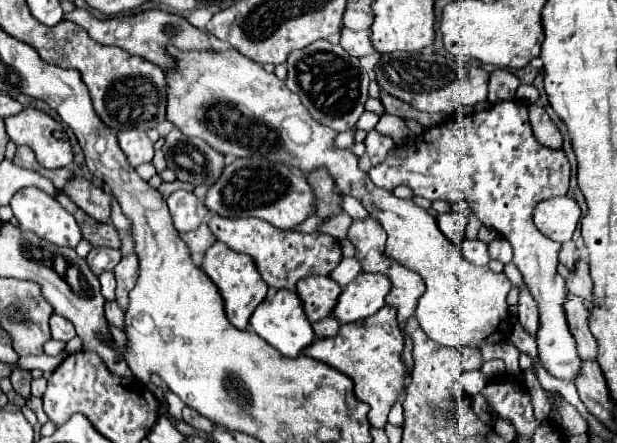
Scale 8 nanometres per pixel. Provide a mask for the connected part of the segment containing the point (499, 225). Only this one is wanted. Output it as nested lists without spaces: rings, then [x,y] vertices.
[[[517,100],[501,102],[501,104],[493,104],[491,108],[483,112],[453,118],[439,126],[433,126],[425,130],[421,136],[417,136],[403,154],[389,152],[385,162],[369,170],[369,176],[379,188],[385,188],[385,190],[393,190],[399,184],[405,184],[413,190],[415,196],[423,196],[427,200],[447,200],[449,204],[465,200],[485,226],[497,230],[503,238],[507,238],[507,242],[513,246],[513,252],[515,252],[513,264],[523,274],[523,282],[527,284],[529,292],[539,304],[539,330],[537,330],[539,360],[551,376],[559,380],[571,380],[571,382],[577,380],[577,374],[581,372],[583,362],[577,354],[577,344],[573,342],[573,334],[569,330],[565,308],[563,308],[563,302],[567,298],[567,286],[565,286],[565,280],[557,272],[561,246],[559,242],[545,238],[533,224],[533,210],[537,202],[547,200],[551,196],[567,194],[569,162],[563,150],[549,150],[535,140],[531,124],[527,120],[525,104]]]

